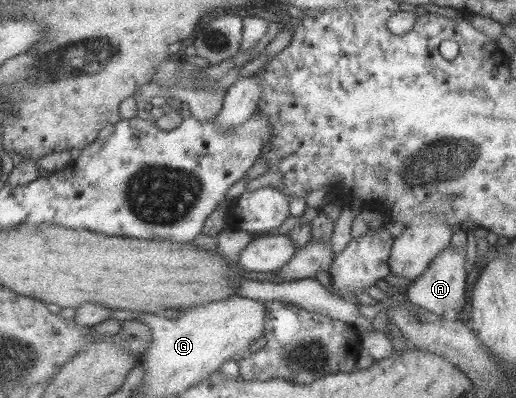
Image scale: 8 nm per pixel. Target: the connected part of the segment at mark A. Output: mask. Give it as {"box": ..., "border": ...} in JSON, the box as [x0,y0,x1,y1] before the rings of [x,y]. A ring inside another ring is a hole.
{"box":[404,246,465,318],"border":[[[447,246],[439,251],[423,273],[409,284],[404,296],[413,305],[422,307],[432,314],[450,318],[459,313],[465,303],[465,277],[465,249],[455,250],[453,246]]]}

